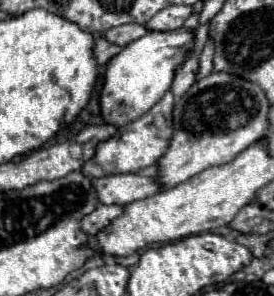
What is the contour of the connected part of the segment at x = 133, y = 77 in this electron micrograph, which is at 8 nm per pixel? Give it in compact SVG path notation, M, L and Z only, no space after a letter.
M179 28L175 32L147 32L145 36L123 46L123 50L107 62L103 74L103 88L99 94L103 122L121 128L147 114L171 88L175 68L179 68L183 56L193 50L193 44L195 34Z

